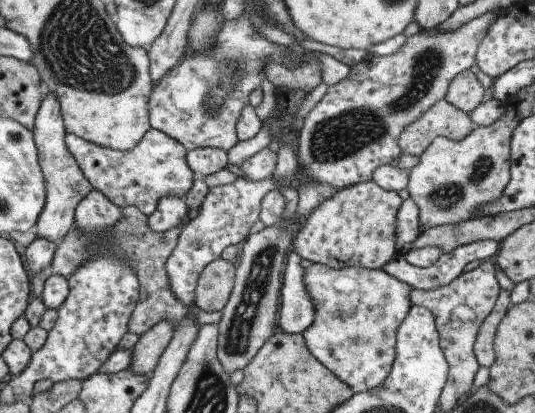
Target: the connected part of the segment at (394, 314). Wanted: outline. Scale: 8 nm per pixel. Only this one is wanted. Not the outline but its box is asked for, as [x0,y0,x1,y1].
[301,264,412,394]

